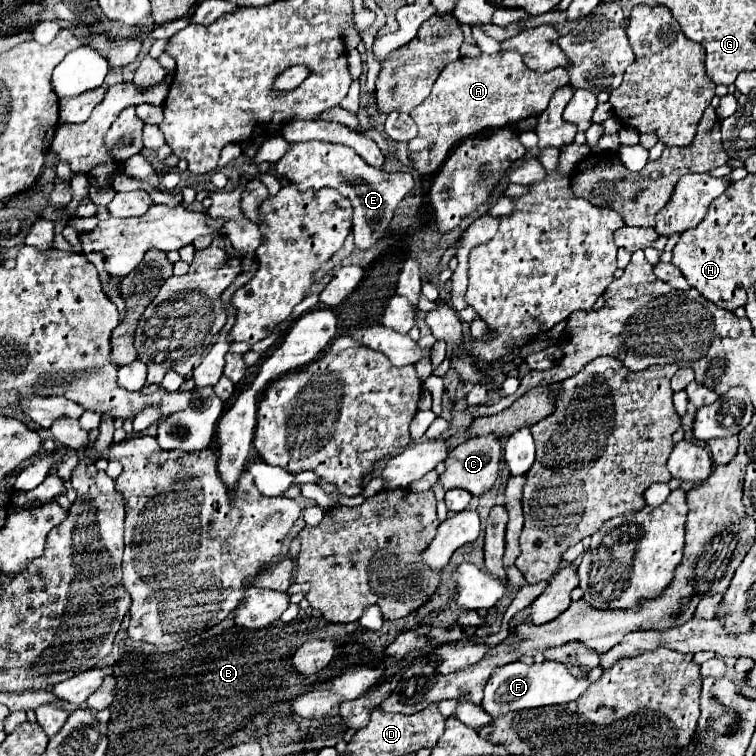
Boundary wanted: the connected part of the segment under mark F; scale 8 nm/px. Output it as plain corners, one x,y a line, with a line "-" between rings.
511,662
505,666
499,666
491,678
485,684
485,696
483,696
483,710
491,716
507,714
515,710
527,710
527,708
539,708
539,706
551,706
551,704
567,704
573,700
579,700
583,692
589,688
589,674
573,676
567,664
563,662
535,662
531,666
523,662

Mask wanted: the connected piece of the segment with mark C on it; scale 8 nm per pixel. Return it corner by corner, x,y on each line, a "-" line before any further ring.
477,436
469,438
467,442
455,446
447,460
445,460
445,472
439,476
439,484
443,490
453,490
453,488
463,488
471,492
473,496
483,494
493,486
499,474
499,460
501,460
501,442
497,436

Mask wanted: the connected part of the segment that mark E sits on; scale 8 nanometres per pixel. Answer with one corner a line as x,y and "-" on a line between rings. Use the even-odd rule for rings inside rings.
297,142
291,144
287,154
273,164
273,168
285,176
289,182
297,184
301,190
309,188
323,188
327,184
329,188
335,188
339,194
347,196
353,204
353,234
355,234
355,246
361,250
369,250
379,238
387,234
391,216
399,202
407,196
407,192
413,188
415,180
409,172
385,172
381,168
375,168
367,164
353,148
343,144
331,144
331,142

